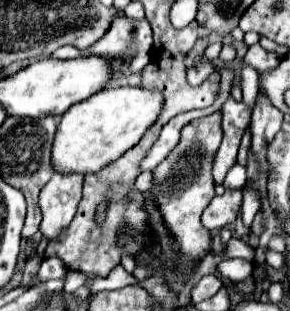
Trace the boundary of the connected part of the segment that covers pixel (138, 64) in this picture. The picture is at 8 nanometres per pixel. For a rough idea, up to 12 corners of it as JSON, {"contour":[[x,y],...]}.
{"contour":[[121,16],[81,56],[127,58],[123,76],[151,62],[153,32]]}

